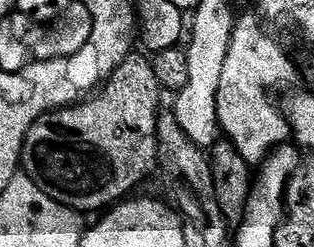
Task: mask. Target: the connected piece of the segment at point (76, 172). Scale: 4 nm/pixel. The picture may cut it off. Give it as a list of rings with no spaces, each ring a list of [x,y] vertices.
[[[133,53],[128,59],[122,61],[118,65],[115,72],[107,76],[108,84],[104,87],[101,95],[96,95],[93,99],[85,98],[83,101],[71,106],[61,107],[57,110],[50,111],[42,116],[38,121],[34,121],[34,125],[30,129],[30,133],[24,142],[24,148],[20,154],[20,165],[23,174],[29,175],[31,179],[38,185],[38,189],[42,189],[42,193],[46,193],[46,197],[50,197],[54,201],[58,201],[62,205],[66,205],[70,210],[77,213],[85,213],[84,211],[100,211],[111,208],[113,205],[119,204],[121,201],[127,200],[133,194],[132,191],[151,171],[155,172],[158,167],[158,156],[156,153],[156,121],[158,118],[158,110],[156,106],[160,103],[162,90],[158,83],[158,78],[154,75],[152,68],[153,60],[145,57],[143,54]]]

